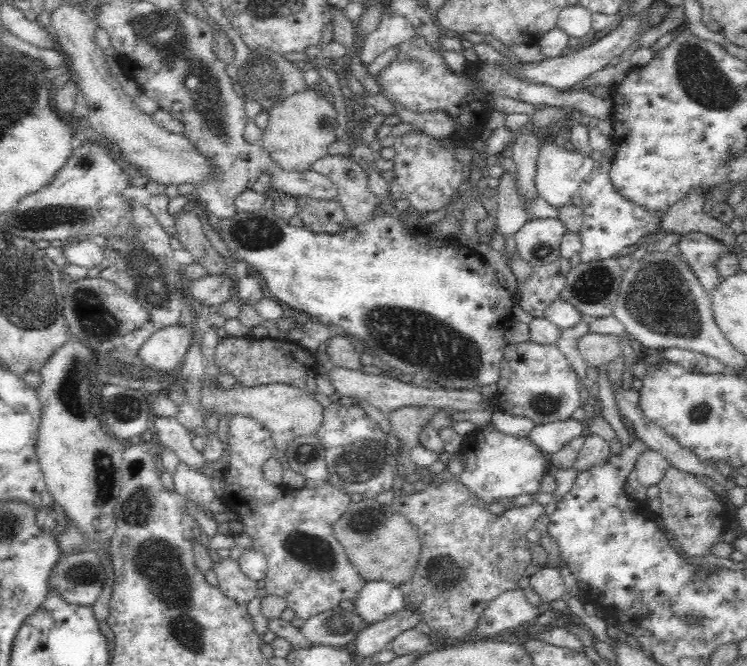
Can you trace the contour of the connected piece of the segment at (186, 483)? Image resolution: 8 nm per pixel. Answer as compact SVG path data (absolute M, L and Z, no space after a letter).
M181 460L176 464L176 470L172 472L172 476L176 493L180 493L182 497L204 504L206 507L216 497L211 488L210 477Z

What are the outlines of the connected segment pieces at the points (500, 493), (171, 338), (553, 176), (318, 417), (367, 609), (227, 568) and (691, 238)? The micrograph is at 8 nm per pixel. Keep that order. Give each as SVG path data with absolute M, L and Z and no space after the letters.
M492 423L482 428L478 427L473 432L464 436L463 442L476 441L474 450L469 454L469 458L464 460L463 471L458 475L458 480L466 486L466 489L474 494L482 502L490 505L500 498L515 498L520 495L534 496L541 492L541 481L546 474L549 474L550 459L542 452L529 437L506 434L497 430Z
M182 325L162 327L142 344L137 356L145 368L174 372L193 340L192 329Z
M554 141L546 142L540 147L534 177L539 196L555 209L572 204L571 199L578 195L580 184L592 172L594 161L592 157L582 155L578 150L569 152L558 147Z
M210 377L203 384L201 390L201 403L205 408L205 415L210 416L210 410L217 412L219 416L228 414L243 414L263 424L266 430L272 433L272 440L276 446L275 455L288 468L289 463L285 458L287 446L294 442L296 438L316 435L318 429L322 426L324 408L311 394L308 394L301 388L289 384L265 384L255 387L244 387L236 383L232 390L226 390L223 387L210 387Z
M385 580L366 581L354 604L356 612L369 625L382 622L406 607L399 587Z
M220 559L220 562L213 563L212 570L216 573L219 589L236 603L247 605L258 596L257 582L240 570L236 559Z
M690 232L678 242L681 258L689 265L705 292L714 294L722 282L716 270L718 259L730 252L724 242L715 240L702 232Z

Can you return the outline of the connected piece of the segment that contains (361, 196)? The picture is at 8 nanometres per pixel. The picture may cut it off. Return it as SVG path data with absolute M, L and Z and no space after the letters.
M340 154L318 159L311 169L327 176L337 187L337 201L343 206L351 228L369 220L377 196L369 189L366 171L350 157Z

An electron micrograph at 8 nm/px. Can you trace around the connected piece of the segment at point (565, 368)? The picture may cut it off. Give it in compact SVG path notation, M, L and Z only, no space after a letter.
M528 341L509 344L504 350L494 399L500 411L523 416L536 424L548 424L572 418L574 410L581 406L580 390L580 380L555 343Z

